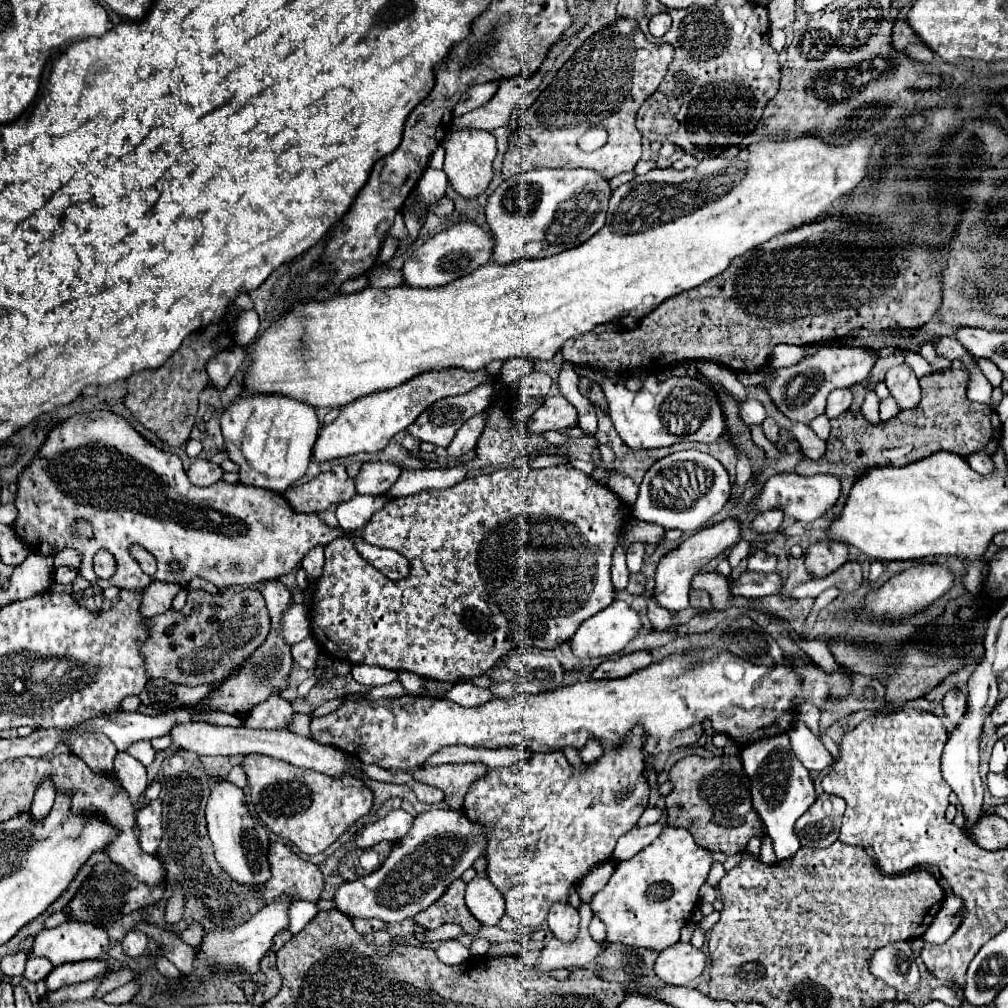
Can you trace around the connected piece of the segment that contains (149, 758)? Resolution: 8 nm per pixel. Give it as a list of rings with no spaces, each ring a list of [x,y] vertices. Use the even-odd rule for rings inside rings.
[[[138,741],[138,743],[134,743],[134,745],[130,745],[126,749],[126,753],[132,755],[134,759],[138,759],[144,767],[148,767],[155,757],[155,751],[150,747],[150,741]]]

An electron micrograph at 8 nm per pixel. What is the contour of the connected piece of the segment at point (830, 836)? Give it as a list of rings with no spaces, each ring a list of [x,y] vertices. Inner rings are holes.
[[[822,793],[812,807],[796,823],[796,835],[802,847],[830,847],[838,841],[838,827],[842,825],[846,803],[842,797]]]

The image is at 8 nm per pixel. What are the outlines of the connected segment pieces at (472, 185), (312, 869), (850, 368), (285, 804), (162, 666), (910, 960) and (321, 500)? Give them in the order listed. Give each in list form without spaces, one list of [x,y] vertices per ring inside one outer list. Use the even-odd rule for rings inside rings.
[[[462,129],[458,133],[448,135],[444,141],[446,147],[446,161],[444,161],[444,173],[448,175],[450,185],[454,191],[464,199],[474,199],[482,195],[494,177],[494,157],[496,153],[490,153],[490,149],[496,151],[496,139],[490,137],[488,131],[476,131],[476,129]]]
[[[270,843],[268,863],[270,879],[254,887],[256,895],[262,895],[264,903],[272,903],[280,895],[290,895],[312,903],[320,899],[320,893],[324,889],[324,877],[320,869],[314,863],[304,861],[292,853],[286,843]]]
[[[822,345],[814,355],[808,355],[798,365],[788,369],[776,369],[776,381],[770,387],[770,397],[778,409],[792,421],[810,423],[826,409],[826,397],[832,389],[852,387],[862,383],[876,363],[876,351],[866,347],[832,347]]]
[[[246,755],[244,771],[248,775],[252,805],[264,827],[284,841],[294,843],[308,855],[322,853],[374,805],[372,791],[354,779],[332,779],[328,775],[294,767],[268,755]]]
[[[190,589],[186,605],[180,611],[170,609],[162,615],[154,615],[152,619],[146,619],[144,627],[148,629],[148,639],[140,647],[140,655],[144,659],[148,679],[170,679],[176,685],[194,687],[198,683],[202,685],[222,681],[232,671],[232,667],[252,655],[270,633],[270,615],[264,605],[264,597],[254,589],[246,589],[240,593],[220,591],[216,595]]]
[[[914,939],[890,943],[880,947],[870,957],[870,973],[906,995],[912,993],[920,981],[920,973],[912,955],[912,941]]]
[[[336,465],[336,469],[320,473],[308,483],[294,485],[284,493],[298,513],[320,513],[332,503],[342,503],[354,495],[354,479],[348,479],[344,465]]]

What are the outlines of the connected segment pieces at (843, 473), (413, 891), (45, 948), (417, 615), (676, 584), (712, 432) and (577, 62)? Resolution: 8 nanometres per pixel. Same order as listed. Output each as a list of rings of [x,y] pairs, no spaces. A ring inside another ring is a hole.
[[[936,371],[920,379],[922,401],[912,411],[900,411],[896,417],[888,421],[880,421],[872,425],[860,411],[846,411],[838,419],[832,419],[832,431],[826,441],[826,453],[820,459],[802,457],[796,465],[798,475],[812,473],[830,473],[840,479],[842,493],[836,505],[830,509],[832,515],[838,515],[842,505],[846,503],[850,485],[854,477],[872,465],[908,465],[920,461],[936,451],[948,449],[958,453],[962,459],[968,459],[972,453],[984,451],[994,455],[1002,441],[1002,423],[992,411],[992,407],[984,403],[974,403],[966,395],[966,371]]]
[[[430,809],[414,819],[412,829],[394,845],[384,865],[370,875],[336,889],[334,905],[350,919],[380,919],[384,923],[402,923],[434,903],[446,887],[458,879],[476,859],[486,857],[490,843],[488,827],[472,823],[462,811]]]
[[[70,921],[54,929],[42,929],[32,945],[34,955],[50,959],[54,967],[72,961],[98,959],[106,949],[108,933],[102,927],[78,921]]]
[[[560,465],[560,467],[546,467],[546,469],[530,469],[530,467],[504,467],[488,475],[478,475],[464,479],[462,483],[442,489],[442,491],[424,491],[410,497],[396,497],[386,503],[386,507],[378,509],[370,523],[362,527],[362,531],[354,531],[354,537],[360,537],[362,541],[394,549],[400,555],[404,555],[410,563],[410,573],[406,579],[390,581],[386,575],[376,571],[372,565],[368,565],[356,551],[354,539],[344,535],[326,545],[326,563],[322,569],[322,577],[314,585],[312,593],[312,609],[310,609],[310,631],[314,639],[318,641],[318,649],[326,651],[328,645],[334,645],[334,659],[348,661],[352,665],[366,663],[366,665],[378,665],[384,669],[396,669],[396,671],[410,671],[424,679],[434,681],[448,681],[458,683],[462,679],[470,679],[476,675],[484,675],[488,669],[492,669],[504,655],[518,647],[538,647],[538,649],[556,649],[560,643],[566,643],[572,639],[572,635],[578,631],[580,623],[588,617],[596,615],[604,607],[608,607],[614,601],[614,587],[610,581],[610,555],[616,545],[616,537],[620,531],[620,525],[628,519],[626,513],[622,513],[622,501],[616,493],[612,493],[608,487],[596,483],[586,473],[578,471],[572,465]]]
[[[726,517],[710,527],[700,529],[698,533],[686,537],[680,545],[676,545],[674,549],[666,551],[658,565],[656,565],[656,601],[670,609],[670,611],[680,611],[690,607],[688,601],[688,593],[690,593],[690,579],[710,561],[714,561],[722,551],[726,551],[728,547],[732,547],[740,537],[740,521],[736,517]]]
[[[576,367],[578,375],[598,381],[608,399],[608,413],[618,435],[632,449],[656,449],[668,447],[678,441],[698,441],[714,443],[726,435],[726,417],[716,391],[694,377],[670,377],[660,381],[656,375],[648,375],[642,381],[638,393],[628,391],[622,385],[622,377],[604,371],[594,371],[588,367]]]
[[[620,19],[598,31],[556,73],[554,81],[520,117],[518,129],[536,145],[526,155],[510,151],[504,157],[504,177],[542,167],[586,167],[604,179],[632,171],[640,161],[642,147],[642,135],[634,127],[636,111],[658,89],[672,61],[674,47],[670,43],[650,43],[632,19]],[[590,127],[606,127],[608,141],[594,153],[582,153],[578,139]]]

